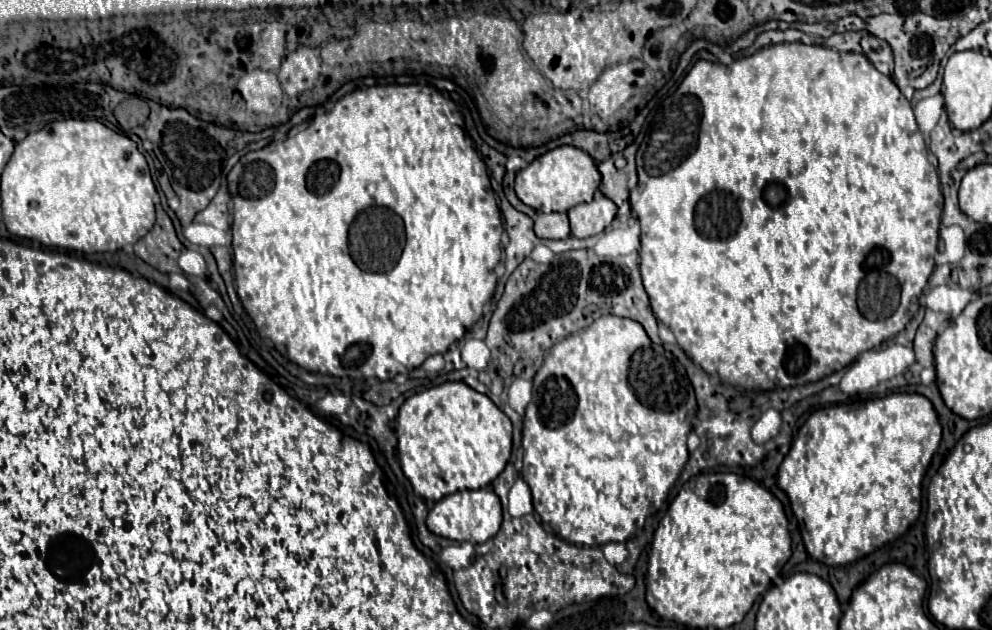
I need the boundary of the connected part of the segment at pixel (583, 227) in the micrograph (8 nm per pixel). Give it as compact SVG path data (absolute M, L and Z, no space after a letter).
M601 192L589 204L577 204L569 212L571 234L575 238L587 238L603 232L617 214L617 206L613 200L605 198Z

